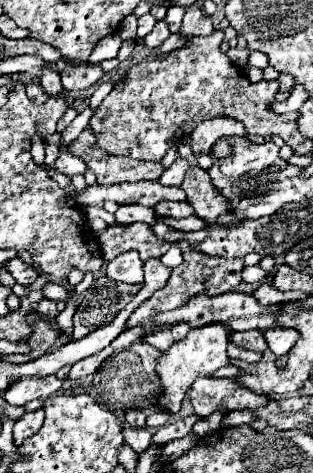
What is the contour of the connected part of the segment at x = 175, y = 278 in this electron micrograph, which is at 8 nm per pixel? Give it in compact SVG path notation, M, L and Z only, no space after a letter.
M186 249L182 255L184 255L184 261L176 269L172 269L172 275L170 275L166 287L162 287L156 295L152 295L148 301L144 301L144 305L140 305L140 309L136 309L134 315L128 319L126 327L134 327L134 325L142 323L144 319L150 319L150 317L154 317L158 313L178 309L180 305L184 305L184 301L190 301L192 297L196 297L200 293L222 295L222 293L234 291L236 285L242 281L242 277L240 277L240 271L244 267L242 259L208 257L206 253L198 253L194 249Z

